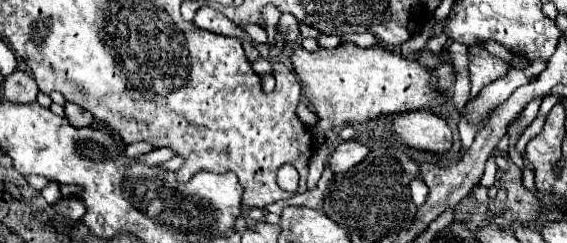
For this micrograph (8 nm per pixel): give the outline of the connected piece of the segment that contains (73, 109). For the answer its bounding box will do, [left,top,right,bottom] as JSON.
[65,103,93,127]

